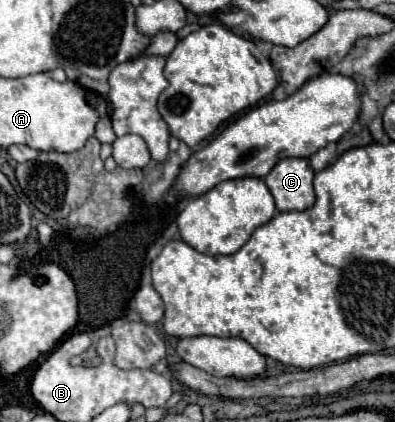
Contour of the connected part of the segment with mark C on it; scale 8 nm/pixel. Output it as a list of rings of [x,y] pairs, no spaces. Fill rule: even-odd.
[[[288,157],[274,165],[264,177],[270,193],[274,195],[278,211],[304,211],[314,205],[312,189],[314,171],[308,159]]]

